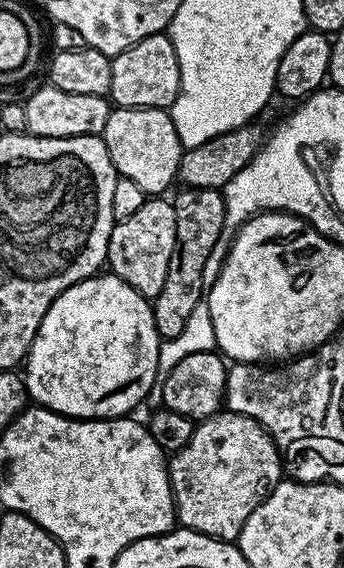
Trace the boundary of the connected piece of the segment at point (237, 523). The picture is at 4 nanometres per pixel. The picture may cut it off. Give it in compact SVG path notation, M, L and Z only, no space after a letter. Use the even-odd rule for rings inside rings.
M229 411L197 422L192 439L168 464L177 524L231 543L237 542L248 515L284 477L284 458L266 428L256 419Z

